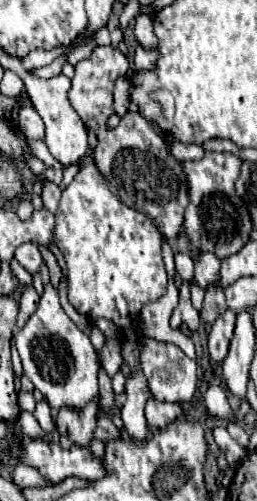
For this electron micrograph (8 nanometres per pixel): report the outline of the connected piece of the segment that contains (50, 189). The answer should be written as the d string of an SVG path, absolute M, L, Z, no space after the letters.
M47 184L43 186L43 202L45 202L45 208L49 212L57 212L57 206L59 206L59 198L61 198L61 188L57 184Z

